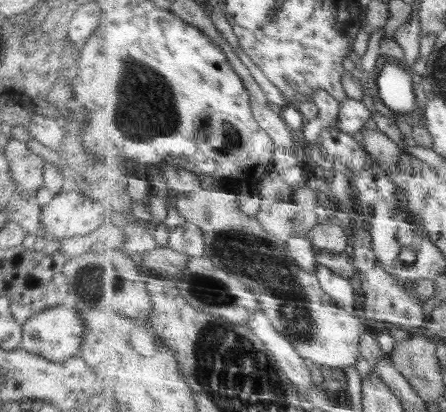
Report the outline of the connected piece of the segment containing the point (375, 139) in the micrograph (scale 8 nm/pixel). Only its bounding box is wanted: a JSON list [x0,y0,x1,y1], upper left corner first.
[362,127,404,171]

